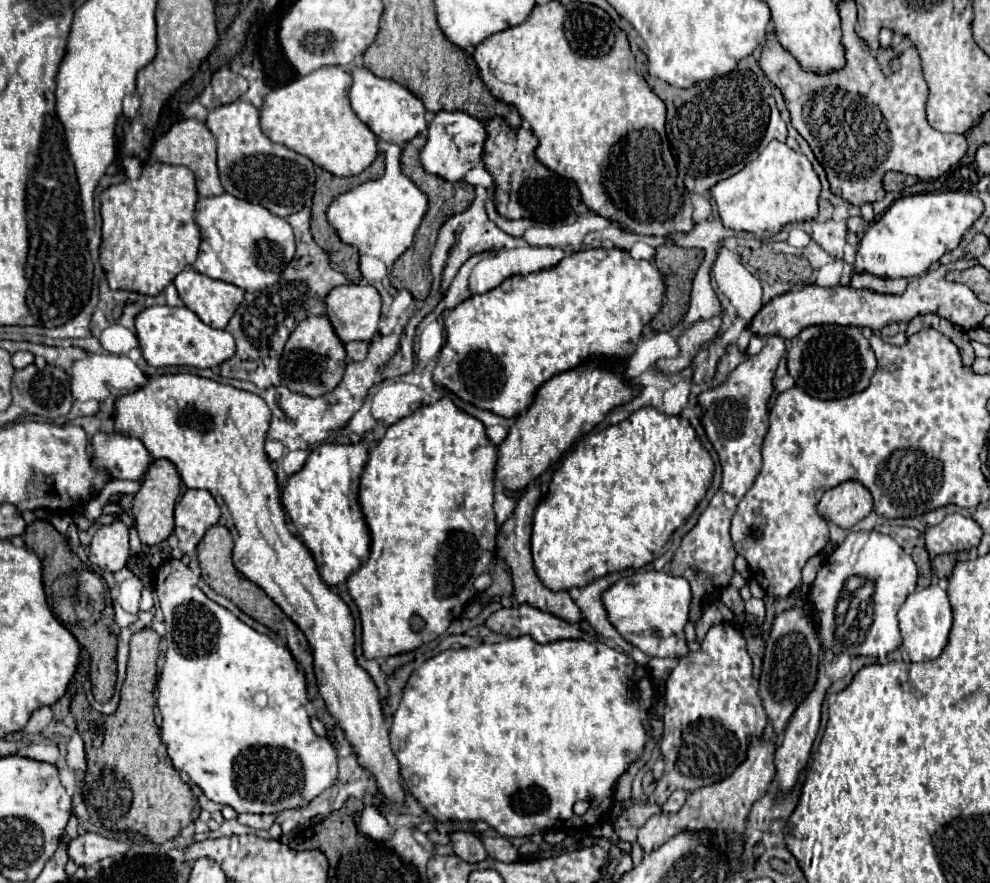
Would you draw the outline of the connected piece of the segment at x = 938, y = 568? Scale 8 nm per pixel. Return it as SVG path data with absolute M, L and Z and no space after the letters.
M941 554L933 558L933 572L937 578L949 578L953 566L957 564L957 554Z

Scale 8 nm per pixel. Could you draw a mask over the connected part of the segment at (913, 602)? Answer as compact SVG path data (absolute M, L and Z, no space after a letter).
M931 584L923 590L915 590L913 594L909 594L905 604L899 608L897 618L899 618L901 636L903 636L903 648L907 650L911 662L935 660L943 652L949 640L953 618L951 618L951 606L949 606L947 592L941 590L937 584Z

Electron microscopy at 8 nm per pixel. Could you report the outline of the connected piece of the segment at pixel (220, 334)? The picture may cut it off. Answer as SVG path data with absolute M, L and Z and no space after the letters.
M151 306L135 318L137 340L143 358L151 366L195 366L215 368L235 354L233 336L225 330L215 330L199 320L195 312L185 306Z

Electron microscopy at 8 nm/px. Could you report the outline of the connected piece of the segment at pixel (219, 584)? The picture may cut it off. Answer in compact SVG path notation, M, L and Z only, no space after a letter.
M215 524L205 532L205 536L201 538L201 542L197 546L201 578L205 580L205 584L209 584L217 594L227 596L237 608L241 608L253 620L257 620L263 626L267 626L269 630L277 632L287 642L287 648L291 650L291 654L295 656L295 660L303 668L303 672L313 672L313 654L311 654L309 644L305 642L303 634L299 632L299 628L281 612L281 608L261 588L257 588L257 584L249 582L241 572L235 570L235 566L231 562L231 550L233 550L233 538L231 538L231 534L229 534L229 530L225 526Z

